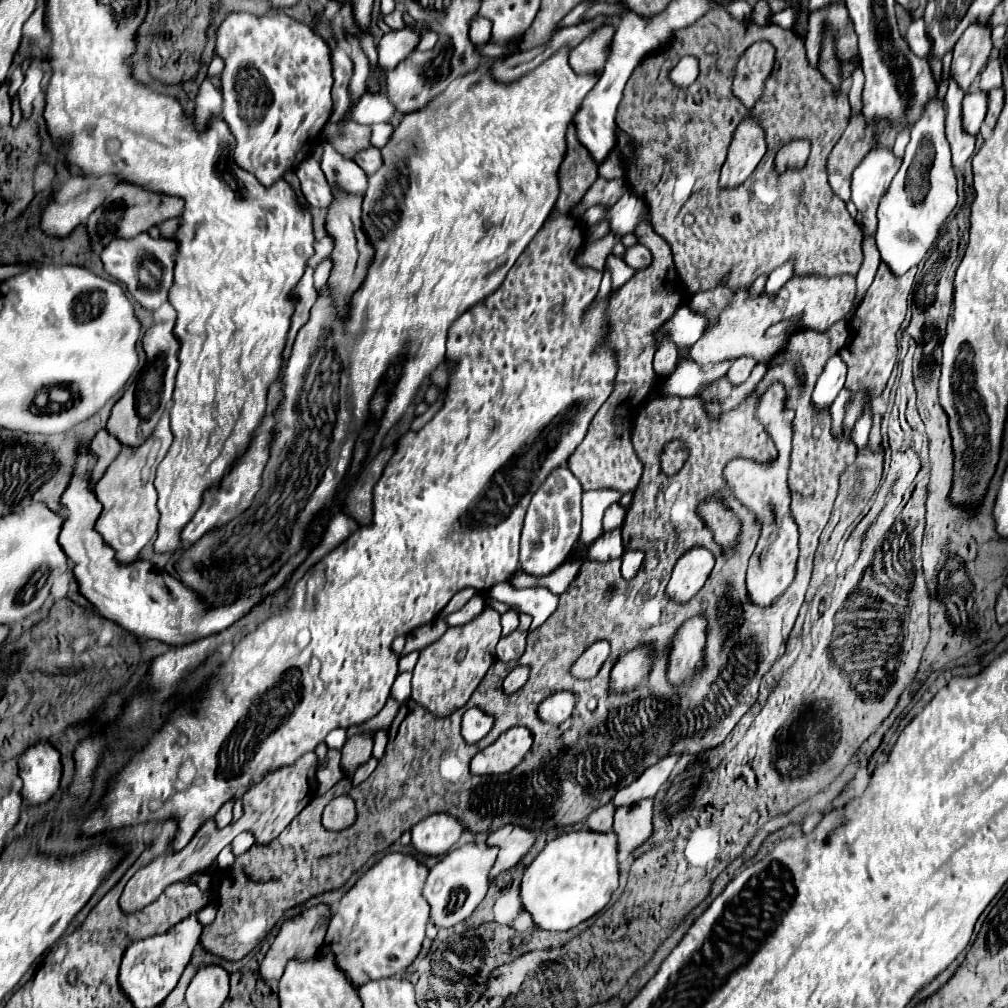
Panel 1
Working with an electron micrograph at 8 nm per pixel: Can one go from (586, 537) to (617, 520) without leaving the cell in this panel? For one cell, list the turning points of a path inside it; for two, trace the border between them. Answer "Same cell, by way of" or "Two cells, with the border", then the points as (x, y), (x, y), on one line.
Two cells, with the border (604, 531), (604, 513), (606, 512), (607, 508), (611, 506), (611, 504), (615, 504), (615, 502), (618, 502)

